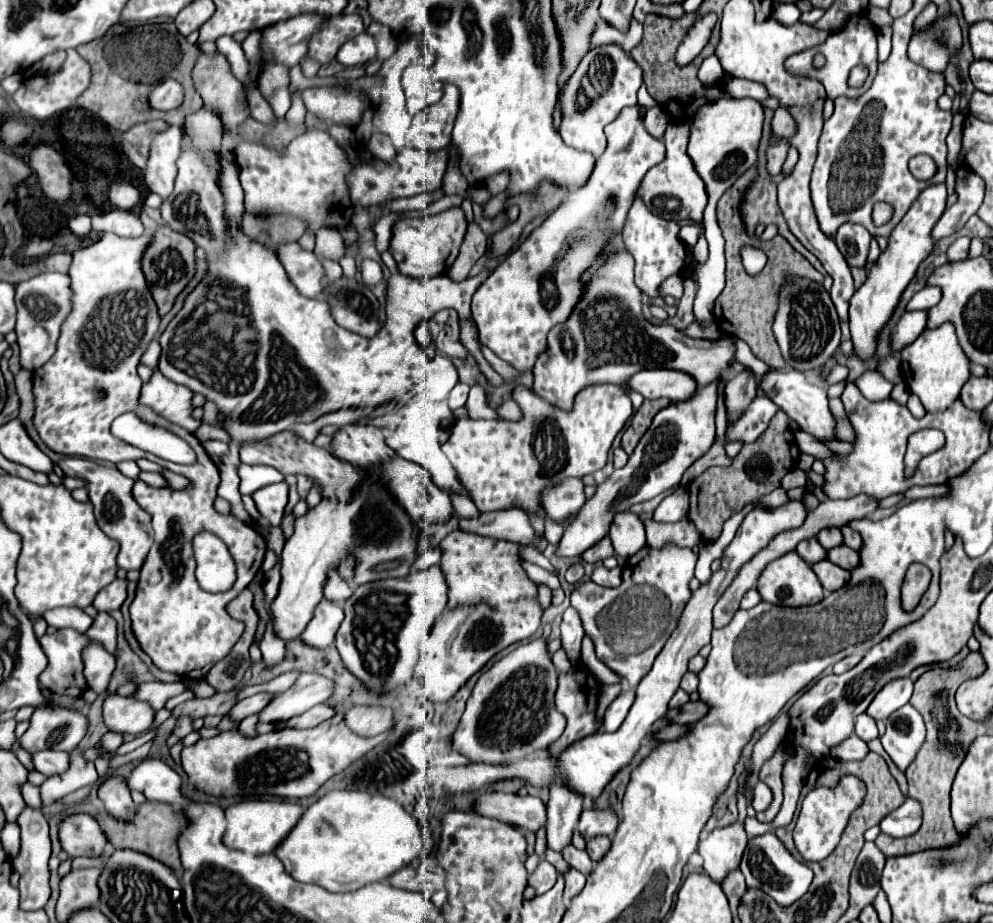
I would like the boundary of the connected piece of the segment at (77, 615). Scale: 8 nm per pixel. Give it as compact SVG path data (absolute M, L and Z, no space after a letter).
M61 607L61 609L51 609L49 613L43 613L43 619L53 625L55 629L61 629L61 627L71 627L71 629L77 629L81 633L85 633L93 619L83 611L83 609L73 609L73 607Z

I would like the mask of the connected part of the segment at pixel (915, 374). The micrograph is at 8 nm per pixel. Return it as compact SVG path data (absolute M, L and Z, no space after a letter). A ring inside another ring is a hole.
M945 323L937 329L925 329L909 347L901 351L901 367L905 385L921 399L929 413L949 407L959 397L963 383L971 377L969 359L957 343L955 327L951 323Z

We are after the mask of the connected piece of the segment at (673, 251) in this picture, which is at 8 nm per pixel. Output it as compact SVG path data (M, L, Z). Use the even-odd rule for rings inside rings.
M641 199L633 201L627 221L623 225L621 237L623 237L625 249L635 259L635 285L649 299L661 297L661 293L659 293L661 283L671 275L679 275L687 267L685 243L679 241L679 223L655 217L653 213L649 213L649 209L643 205Z

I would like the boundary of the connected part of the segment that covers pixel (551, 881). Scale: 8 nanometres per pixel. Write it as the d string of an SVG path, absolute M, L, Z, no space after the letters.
M541 861L539 867L529 875L529 885L537 891L537 895L547 893L555 885L555 881L557 881L557 871L547 861Z

